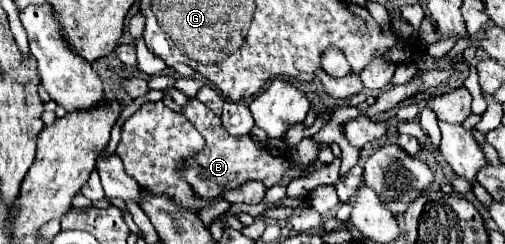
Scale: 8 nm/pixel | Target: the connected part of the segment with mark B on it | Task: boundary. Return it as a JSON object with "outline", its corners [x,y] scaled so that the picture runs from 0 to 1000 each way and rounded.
{"outline":[[[376,402],[368,443],[356,443],[356,459],[376,484],[376,500],[384,508],[384,525],[404,557],[408,574],[408,607],[392,631],[392,648],[372,656],[360,721],[364,738],[384,770],[384,787],[404,811],[404,820],[424,820],[440,795],[440,779],[455,779],[467,770],[491,738],[515,738],[523,746],[527,770],[535,770],[539,754],[550,754],[558,738],[558,721],[578,697],[582,664],[566,639],[566,631],[550,631],[543,639],[531,607],[515,607],[499,557],[451,557],[436,484],[416,459],[404,426],[396,426],[388,402]]]}

